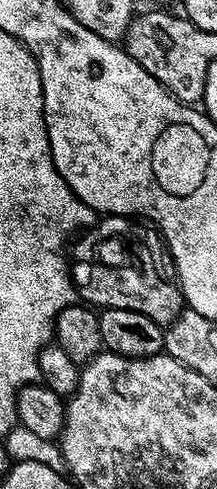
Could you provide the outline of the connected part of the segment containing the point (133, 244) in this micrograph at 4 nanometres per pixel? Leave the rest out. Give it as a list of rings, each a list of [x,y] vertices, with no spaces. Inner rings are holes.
[[[104,216],[95,229],[85,234],[88,235],[76,247],[71,247],[70,269],[76,293],[87,305],[105,310],[126,308],[130,312],[142,312],[142,316],[150,316],[150,320],[165,328],[182,313],[186,306],[184,293],[180,291],[172,256],[161,231],[128,216]]]

